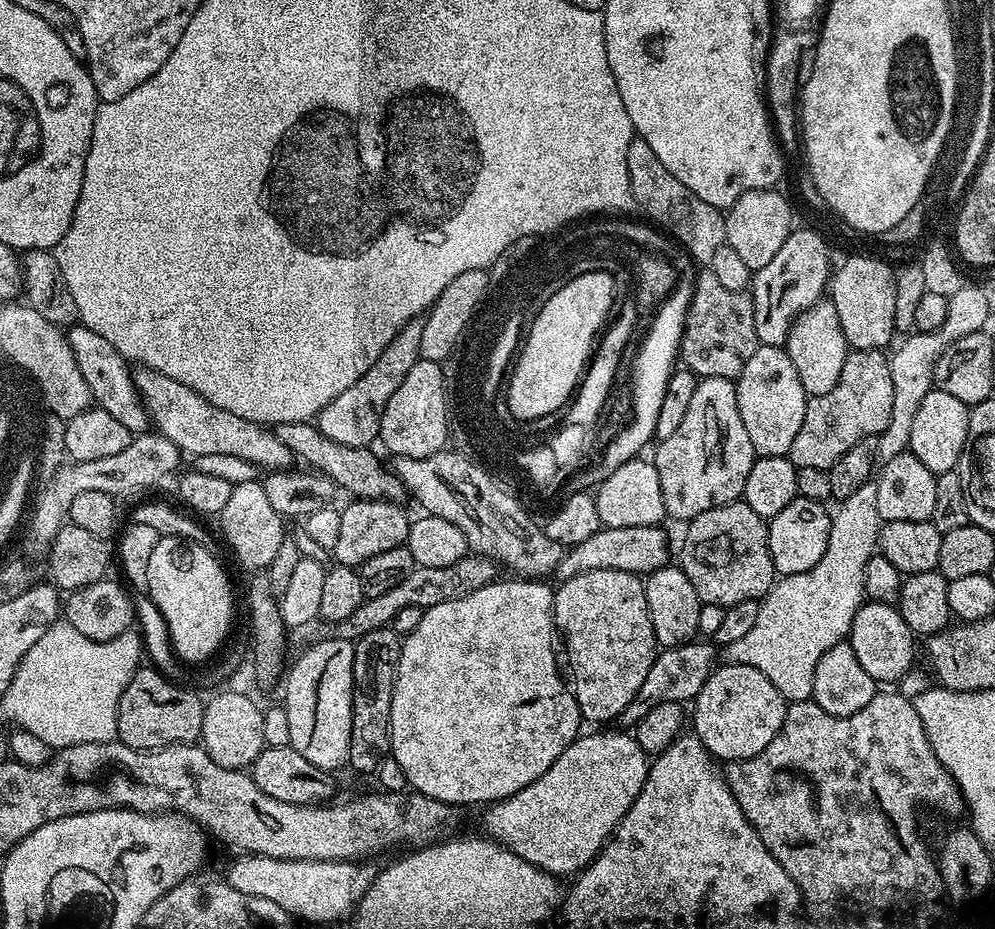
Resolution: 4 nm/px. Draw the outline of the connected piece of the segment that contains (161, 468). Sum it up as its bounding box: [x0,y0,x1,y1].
[30,430,182,546]

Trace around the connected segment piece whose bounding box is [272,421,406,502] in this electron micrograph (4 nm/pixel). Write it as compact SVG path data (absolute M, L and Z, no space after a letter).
M278 423L273 425L273 432L284 446L297 459L302 458L311 469L326 474L337 484L339 489L350 493L351 497L365 500L403 501L406 496L404 483L393 471L388 470L381 460L372 452L371 447L344 446L342 443L331 442L313 423Z

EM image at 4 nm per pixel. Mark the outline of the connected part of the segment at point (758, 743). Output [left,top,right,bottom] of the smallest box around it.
[690,662,789,761]

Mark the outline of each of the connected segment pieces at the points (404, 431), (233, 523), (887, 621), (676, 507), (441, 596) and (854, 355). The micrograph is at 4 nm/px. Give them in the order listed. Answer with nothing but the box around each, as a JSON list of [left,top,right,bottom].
[[379,358,450,460],[218,479,286,574],[850,602,918,685],[654,376,758,522],[331,554,498,642],[788,348,894,468]]

